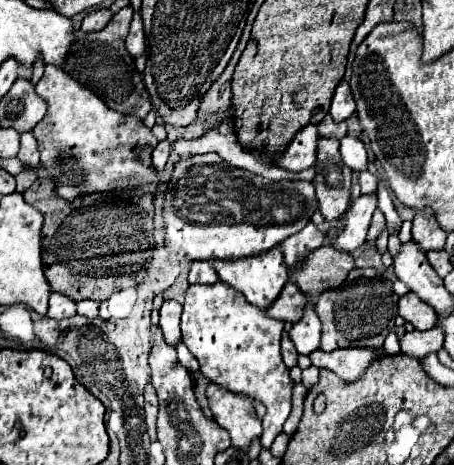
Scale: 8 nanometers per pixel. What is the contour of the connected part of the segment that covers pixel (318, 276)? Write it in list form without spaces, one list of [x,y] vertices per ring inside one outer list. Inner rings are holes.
[[[322,245],[312,251],[304,265],[290,271],[290,279],[302,289],[310,299],[318,299],[328,287],[340,287],[348,273],[354,269],[354,257],[344,251],[336,251],[332,245]]]

